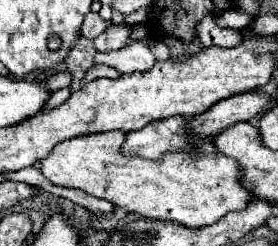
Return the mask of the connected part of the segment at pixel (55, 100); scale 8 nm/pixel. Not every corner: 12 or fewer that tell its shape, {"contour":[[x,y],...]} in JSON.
{"contour":[[70,89],[52,93],[42,111],[52,111],[70,97]]}

